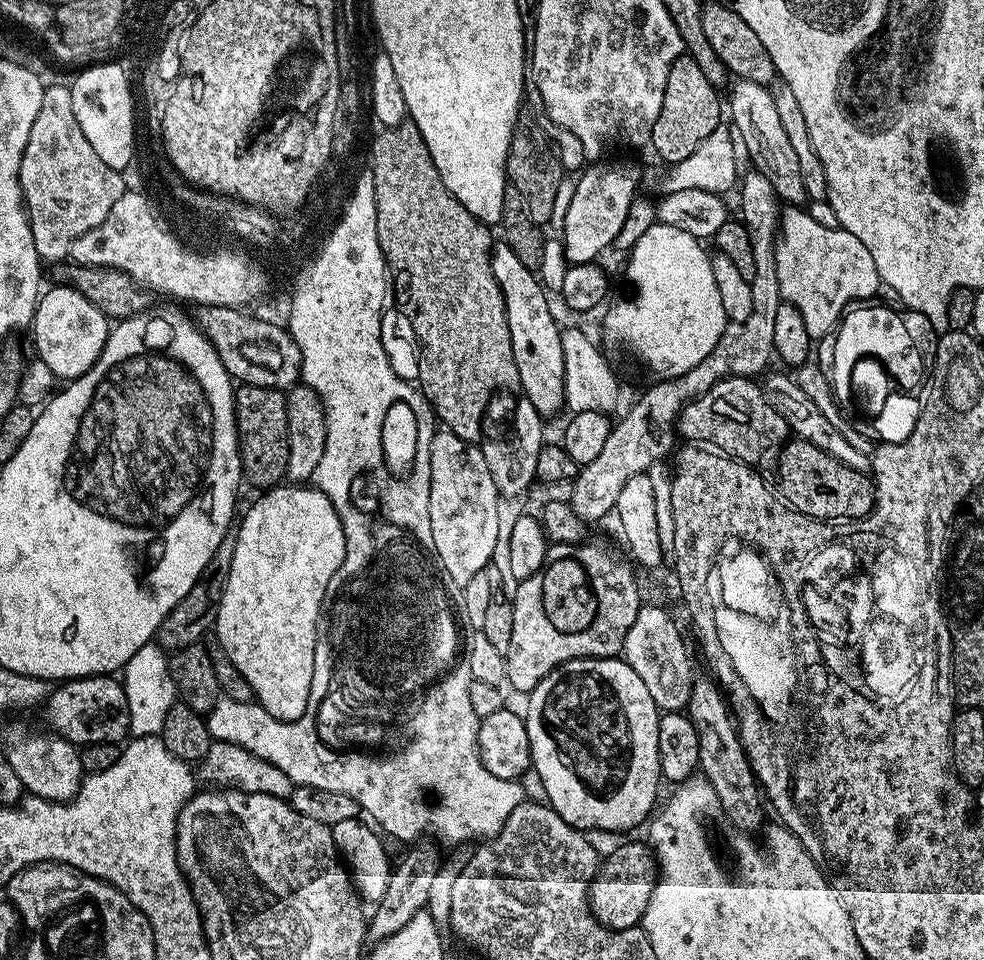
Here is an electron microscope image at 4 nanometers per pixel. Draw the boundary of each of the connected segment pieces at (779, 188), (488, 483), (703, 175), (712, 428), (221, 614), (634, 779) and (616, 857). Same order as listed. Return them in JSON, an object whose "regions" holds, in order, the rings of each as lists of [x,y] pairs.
{"regions":[[[[736,80],[727,89],[728,96],[726,92],[726,112],[727,115],[728,112],[732,115],[731,127],[739,143],[744,143],[744,148],[752,159],[751,167],[770,178],[770,186],[774,186],[777,196],[785,205],[800,206],[808,200],[808,191],[802,178],[802,166],[798,166],[798,154],[794,154],[786,130],[778,118],[778,110],[774,107],[774,95],[768,91],[765,85],[758,82]]],[[[437,430],[430,442],[430,534],[434,534],[434,550],[436,551],[436,556],[440,560],[440,566],[444,575],[451,583],[453,580],[456,586],[463,586],[466,582],[470,582],[470,578],[474,578],[474,574],[485,571],[485,569],[491,565],[492,555],[494,554],[494,544],[497,542],[498,537],[497,511],[500,498],[501,495],[494,486],[494,478],[490,474],[490,469],[486,466],[483,447],[458,438],[458,434],[454,434],[453,432]]],[[[721,124],[682,162],[672,165],[655,162],[656,164],[650,165],[648,169],[645,167],[640,174],[639,191],[652,198],[669,196],[675,191],[688,189],[702,189],[716,195],[726,194],[738,182],[734,146],[736,147],[736,142],[731,127]]],[[[747,376],[727,377],[711,386],[710,390],[702,394],[696,400],[688,402],[681,410],[678,419],[679,435],[685,436],[685,441],[691,442],[696,446],[707,446],[725,456],[731,456],[734,460],[740,460],[743,464],[749,466],[759,465],[759,460],[767,454],[768,451],[779,450],[784,447],[789,439],[788,423],[770,402],[766,402],[764,389],[755,379]]],[[[277,486],[267,489],[263,493],[261,500],[256,500],[252,504],[252,509],[244,516],[244,521],[238,524],[237,545],[234,549],[234,558],[230,565],[228,580],[224,584],[224,593],[221,595],[220,608],[217,610],[214,623],[215,639],[220,641],[220,645],[226,650],[230,662],[238,666],[238,674],[250,682],[255,703],[264,707],[274,719],[281,722],[291,722],[302,718],[306,714],[306,702],[310,698],[310,682],[314,678],[314,646],[317,642],[318,633],[316,623],[320,617],[320,607],[328,594],[330,578],[342,566],[346,558],[346,534],[342,522],[336,513],[336,507],[330,502],[330,498],[325,492],[320,491],[315,486]]],[[[622,658],[568,660],[557,666],[550,674],[546,674],[546,678],[542,678],[542,682],[538,682],[538,686],[533,692],[527,693],[526,700],[528,700],[528,712],[526,711],[524,716],[524,725],[528,731],[528,741],[532,751],[531,767],[534,772],[536,768],[536,776],[540,779],[545,794],[548,795],[547,803],[567,824],[581,830],[597,828],[600,832],[628,832],[631,828],[638,827],[640,823],[643,825],[653,815],[654,809],[657,807],[656,795],[660,792],[660,784],[662,785],[658,750],[658,728],[662,713],[657,708],[654,698],[650,698],[650,690],[646,690],[642,678],[638,678],[638,674],[634,674],[634,670],[625,660]]],[[[647,843],[620,844],[608,857],[599,861],[595,875],[587,885],[587,904],[603,928],[614,931],[635,928],[643,921],[650,894],[658,879],[655,855]]]]}

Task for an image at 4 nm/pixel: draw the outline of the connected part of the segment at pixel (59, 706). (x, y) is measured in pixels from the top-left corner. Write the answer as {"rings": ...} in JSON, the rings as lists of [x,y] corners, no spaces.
{"rings":[[[111,675],[81,676],[79,680],[63,681],[53,687],[46,701],[47,708],[51,731],[71,744],[119,745],[129,739],[130,706],[126,702],[123,683]]]}

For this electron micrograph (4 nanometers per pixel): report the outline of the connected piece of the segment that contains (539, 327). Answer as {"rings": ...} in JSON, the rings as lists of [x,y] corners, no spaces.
{"rings":[[[502,242],[497,243],[492,250],[492,273],[494,282],[502,292],[506,306],[506,322],[510,326],[510,346],[514,346],[514,366],[518,366],[520,379],[519,391],[523,399],[534,402],[534,410],[545,418],[551,418],[556,411],[564,408],[564,362],[562,360],[561,325],[556,325],[556,316],[548,305],[549,293],[541,283],[539,275],[533,269],[522,266],[522,261],[514,255],[514,250]]]}

